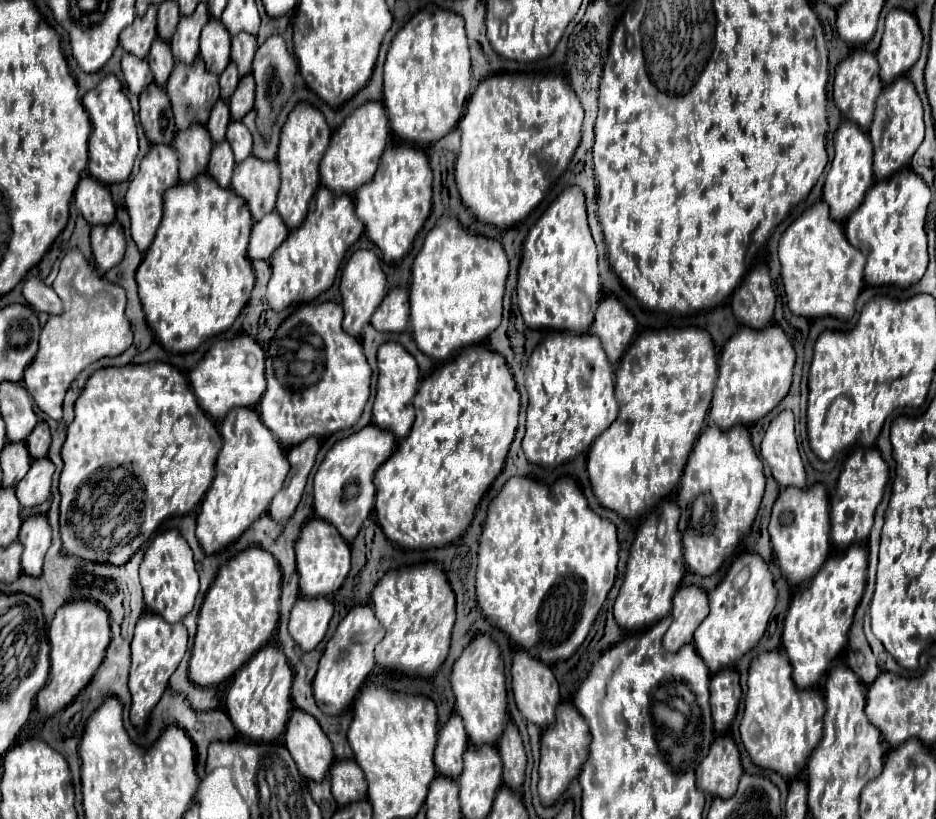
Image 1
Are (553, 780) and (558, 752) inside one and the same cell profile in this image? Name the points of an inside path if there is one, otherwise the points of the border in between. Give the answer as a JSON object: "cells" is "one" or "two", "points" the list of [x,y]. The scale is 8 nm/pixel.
{"cells":"one","points":[[563,770]]}

